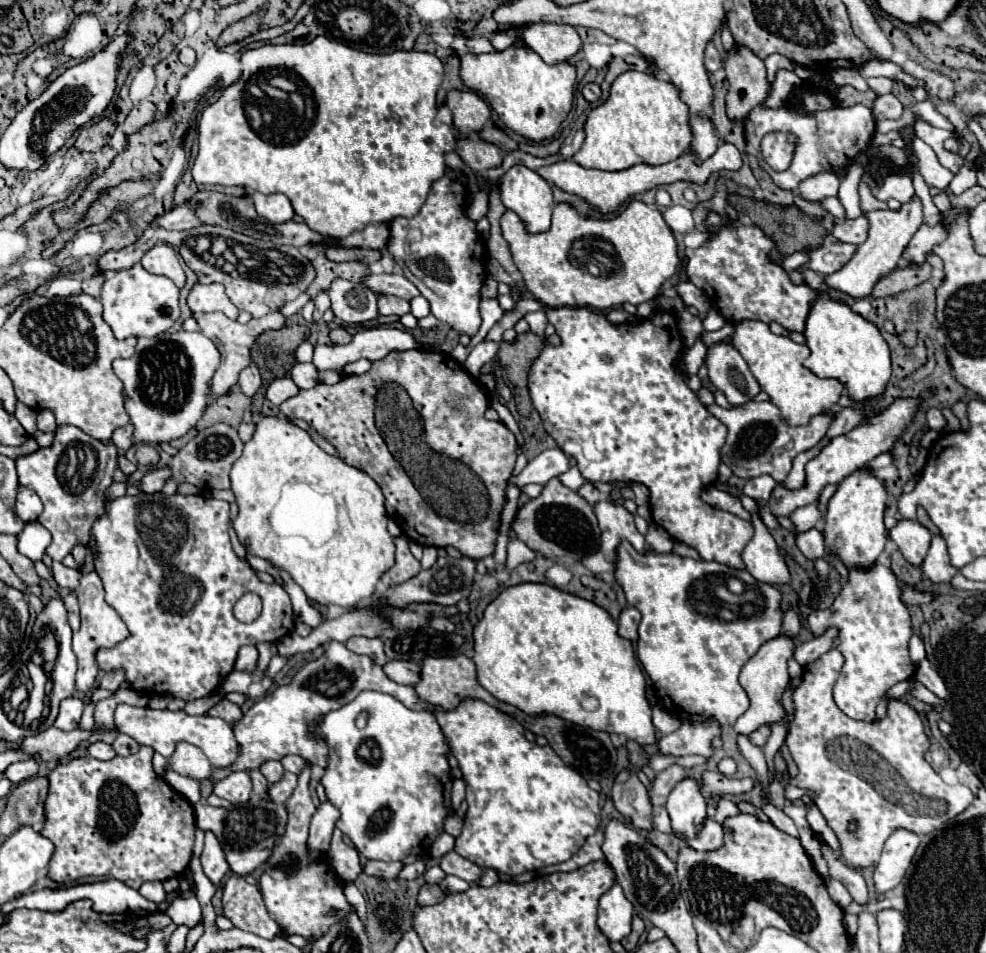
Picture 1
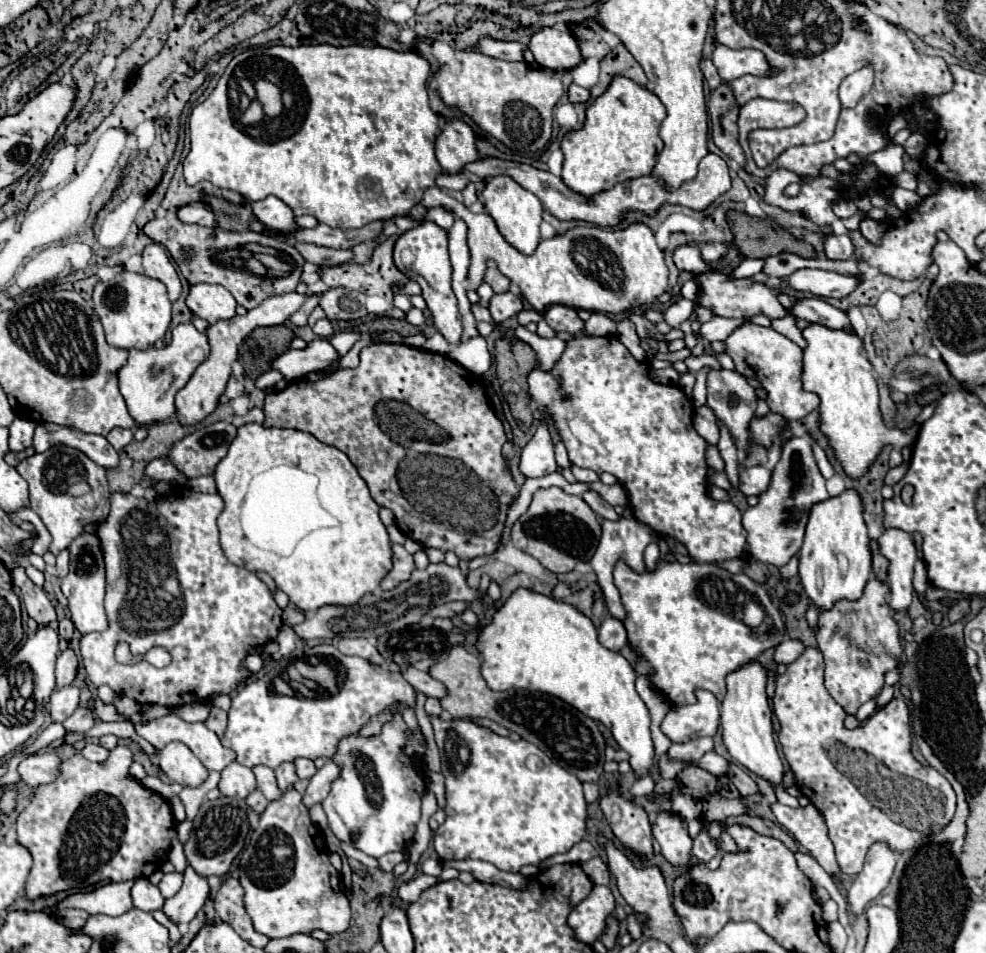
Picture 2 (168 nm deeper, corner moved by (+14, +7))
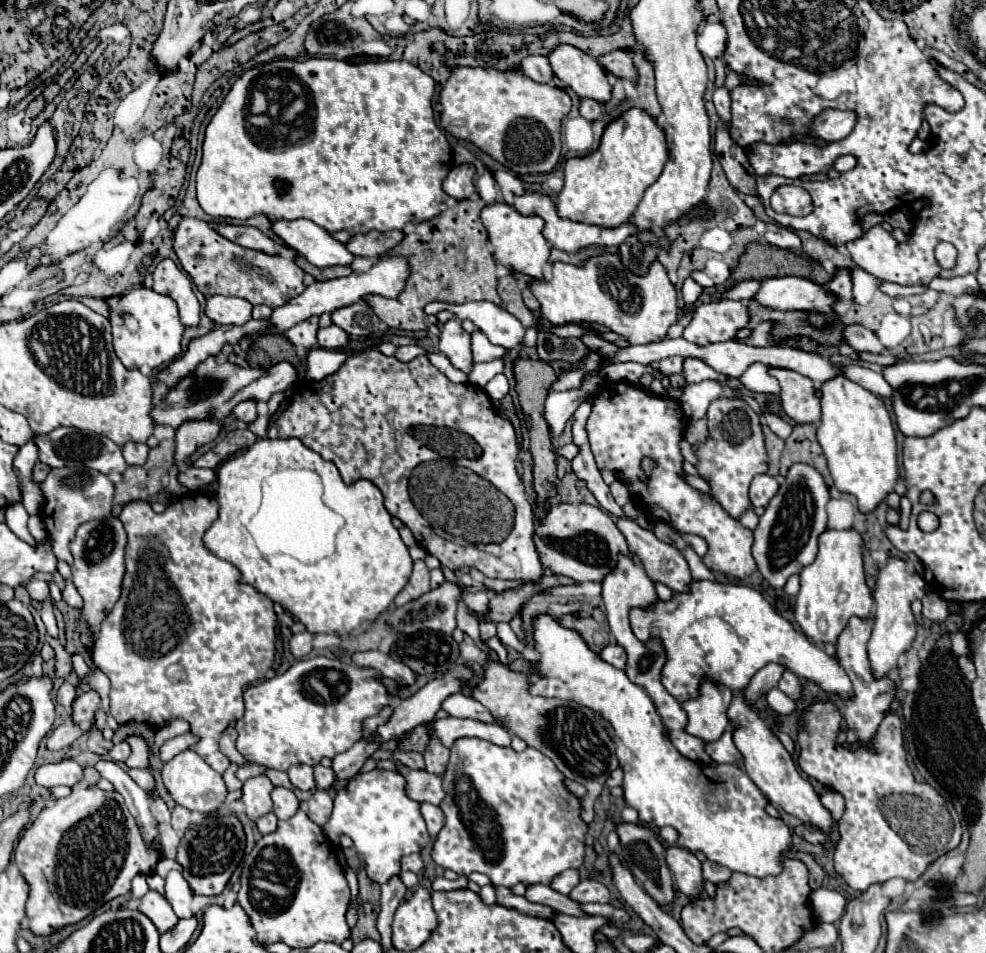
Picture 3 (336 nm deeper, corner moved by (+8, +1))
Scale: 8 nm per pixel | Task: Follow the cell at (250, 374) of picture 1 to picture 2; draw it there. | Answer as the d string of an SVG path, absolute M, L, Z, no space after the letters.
M230 376L230 380L228 380L228 386L226 386L226 398L228 400L234 400L234 398L238 398L238 396L242 396L244 394L244 388L246 388L246 380L244 380L244 376Z

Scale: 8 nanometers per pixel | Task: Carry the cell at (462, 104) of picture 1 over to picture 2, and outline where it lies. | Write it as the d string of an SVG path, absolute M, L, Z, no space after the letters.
M448 120L436 142L436 158L446 174L460 174L464 166L476 162L476 138L470 126L462 120Z

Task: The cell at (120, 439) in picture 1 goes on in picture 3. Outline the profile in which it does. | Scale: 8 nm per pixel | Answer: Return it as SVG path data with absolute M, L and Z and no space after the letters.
M132 442L132 444L124 444L122 446L122 454L124 454L124 460L126 460L126 464L134 464L134 466L142 466L144 462L146 462L146 456L148 456L148 446L146 444L136 444L136 442Z

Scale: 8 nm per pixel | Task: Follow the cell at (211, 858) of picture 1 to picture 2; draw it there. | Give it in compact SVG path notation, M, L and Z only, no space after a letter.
M188 866L184 872L184 884L180 892L174 898L166 900L162 912L168 916L170 922L182 926L196 916L196 912L204 906L206 898L208 898L208 880L198 878L198 874L194 874L194 870L190 870Z

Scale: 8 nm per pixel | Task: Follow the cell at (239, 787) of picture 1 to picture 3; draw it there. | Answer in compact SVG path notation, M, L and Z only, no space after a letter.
M254 776L244 782L242 786L242 796L240 800L246 806L246 814L256 820L268 812L272 812L272 800L270 800L270 790L272 782L266 776Z

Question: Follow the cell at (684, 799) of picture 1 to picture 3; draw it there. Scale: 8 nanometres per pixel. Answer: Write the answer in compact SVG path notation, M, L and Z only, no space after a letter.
M668 846L666 848L666 862L670 872L674 874L674 884L680 892L688 896L698 896L702 892L704 880L702 880L702 866L700 860L680 846Z

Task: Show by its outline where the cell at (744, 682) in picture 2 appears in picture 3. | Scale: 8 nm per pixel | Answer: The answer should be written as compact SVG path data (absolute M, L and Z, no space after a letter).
M742 692L734 694L730 708L728 708L728 718L734 724L734 744L744 758L746 774L762 790L762 794L768 796L770 804L786 810L788 814L800 818L802 822L812 822L812 824L828 830L834 824L830 812L820 804L820 798L814 792L814 788L810 786L810 782L798 774L788 750L782 746L778 736L772 732L772 728L760 716L760 712L756 712L748 704L748 700L744 700Z

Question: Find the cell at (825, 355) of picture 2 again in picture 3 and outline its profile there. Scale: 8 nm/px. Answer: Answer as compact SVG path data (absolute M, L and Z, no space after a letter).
M844 372L822 382L820 392L822 420L818 426L818 442L828 460L834 484L840 492L854 494L862 512L870 512L894 490L898 476L892 418L876 394L848 380Z

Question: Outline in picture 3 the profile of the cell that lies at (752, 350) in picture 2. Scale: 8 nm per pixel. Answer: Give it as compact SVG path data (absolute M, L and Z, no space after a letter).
M770 366L768 374L780 382L780 402L786 416L798 424L820 422L820 400L816 398L816 388L810 378L776 366Z

